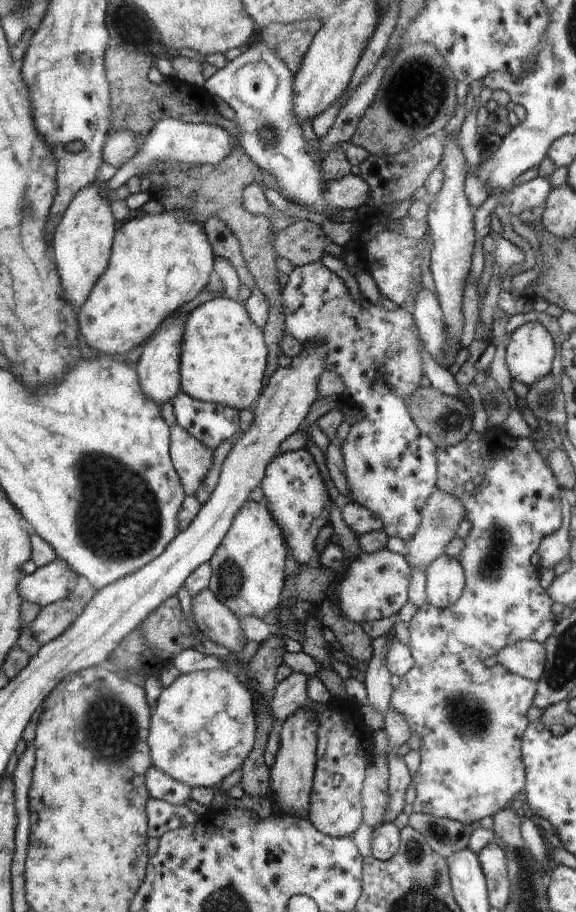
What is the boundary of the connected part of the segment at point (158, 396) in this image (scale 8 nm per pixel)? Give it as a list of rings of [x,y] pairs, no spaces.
[[[177,316],[168,317],[164,324],[156,338],[144,343],[142,355],[137,360],[139,383],[143,393],[160,406],[173,400],[182,390],[182,346],[186,330],[186,323]]]

